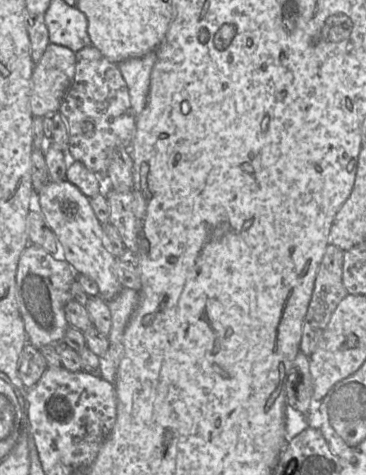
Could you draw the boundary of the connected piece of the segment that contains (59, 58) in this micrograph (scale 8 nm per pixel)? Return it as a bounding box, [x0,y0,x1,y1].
[29,42,75,118]

